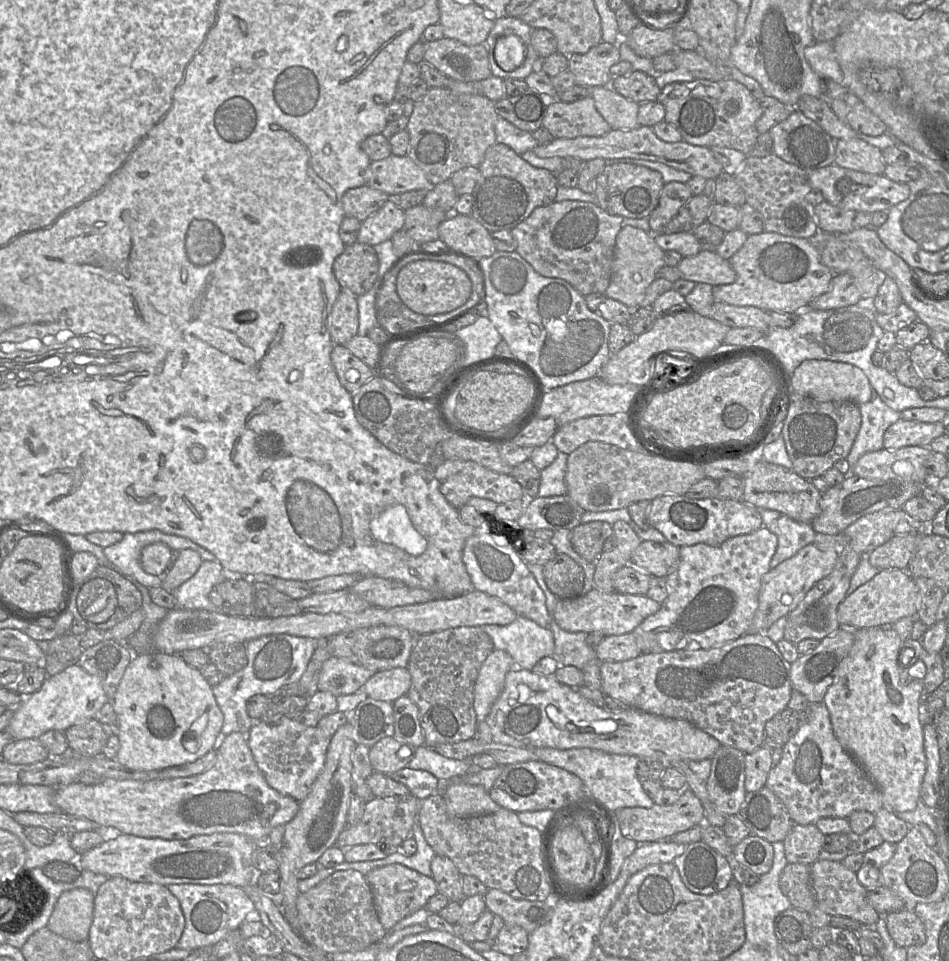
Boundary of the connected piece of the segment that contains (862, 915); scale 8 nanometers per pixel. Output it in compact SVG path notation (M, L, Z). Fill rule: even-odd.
M818 859L810 865L811 881L816 898L816 907L830 916L849 917L867 925L875 925L880 914L868 903L868 890L859 882L857 874L842 861Z

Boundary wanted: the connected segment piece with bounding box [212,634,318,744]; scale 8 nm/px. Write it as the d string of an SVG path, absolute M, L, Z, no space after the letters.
M288 634L262 636L245 643L247 665L239 672L223 677L221 682L212 687L213 694L221 709L224 722L218 735L218 744L232 732L246 735L255 720L247 713L246 704L250 697L263 694L271 696L282 687L299 682L316 649L318 640L306 637L297 637Z

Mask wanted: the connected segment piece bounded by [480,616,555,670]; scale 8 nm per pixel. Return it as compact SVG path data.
M517 616L508 625L480 627L492 639L494 649L509 653L517 667L525 670L532 670L540 659L554 654L555 643L550 628L543 628L524 616Z

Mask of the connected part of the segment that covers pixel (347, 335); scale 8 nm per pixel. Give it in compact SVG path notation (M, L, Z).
M341 290L329 315L329 331L334 344L345 345L358 334L357 297L349 290Z

